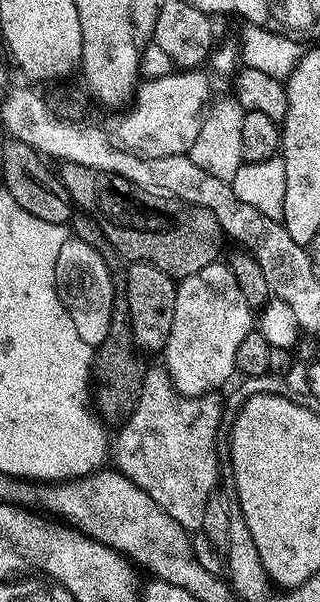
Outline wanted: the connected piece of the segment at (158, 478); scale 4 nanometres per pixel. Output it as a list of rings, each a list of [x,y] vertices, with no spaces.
[[[151,366],[140,399],[112,445],[115,470],[140,487],[188,533],[201,530],[218,479],[216,443],[224,407],[215,397],[212,393],[197,398],[175,394],[165,368]]]

